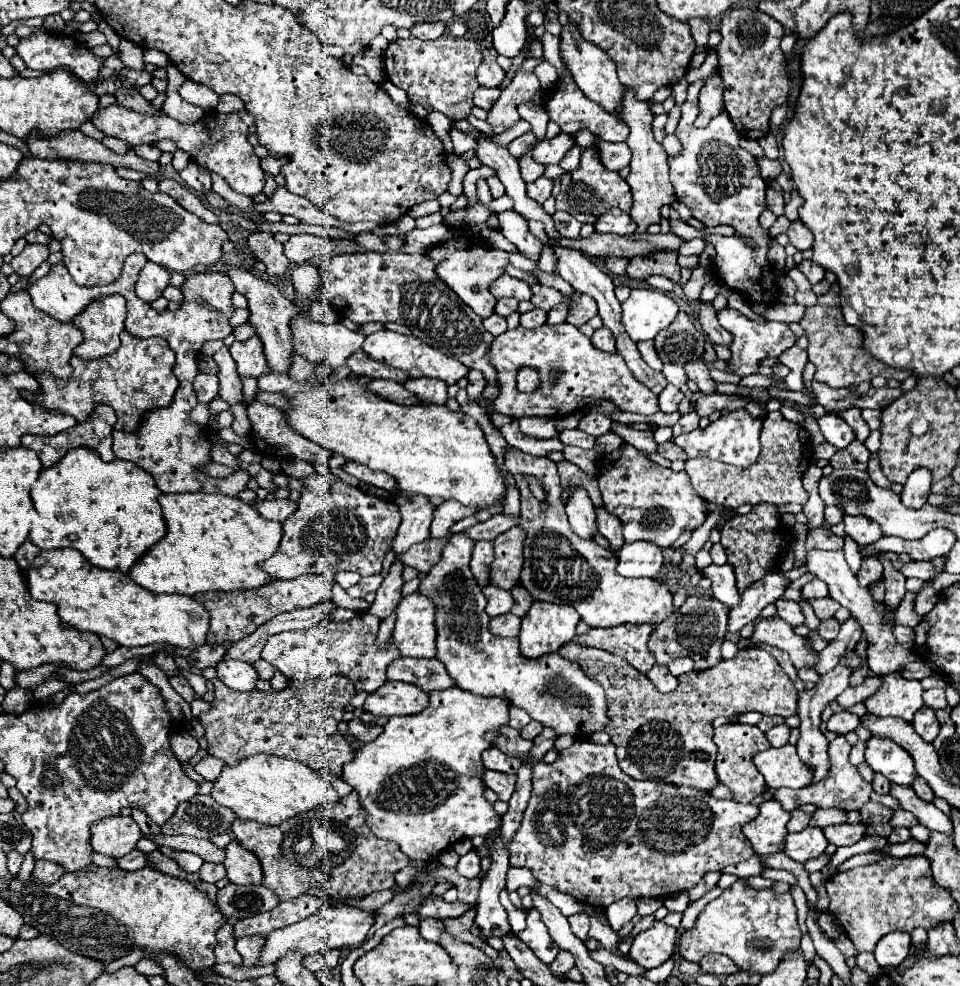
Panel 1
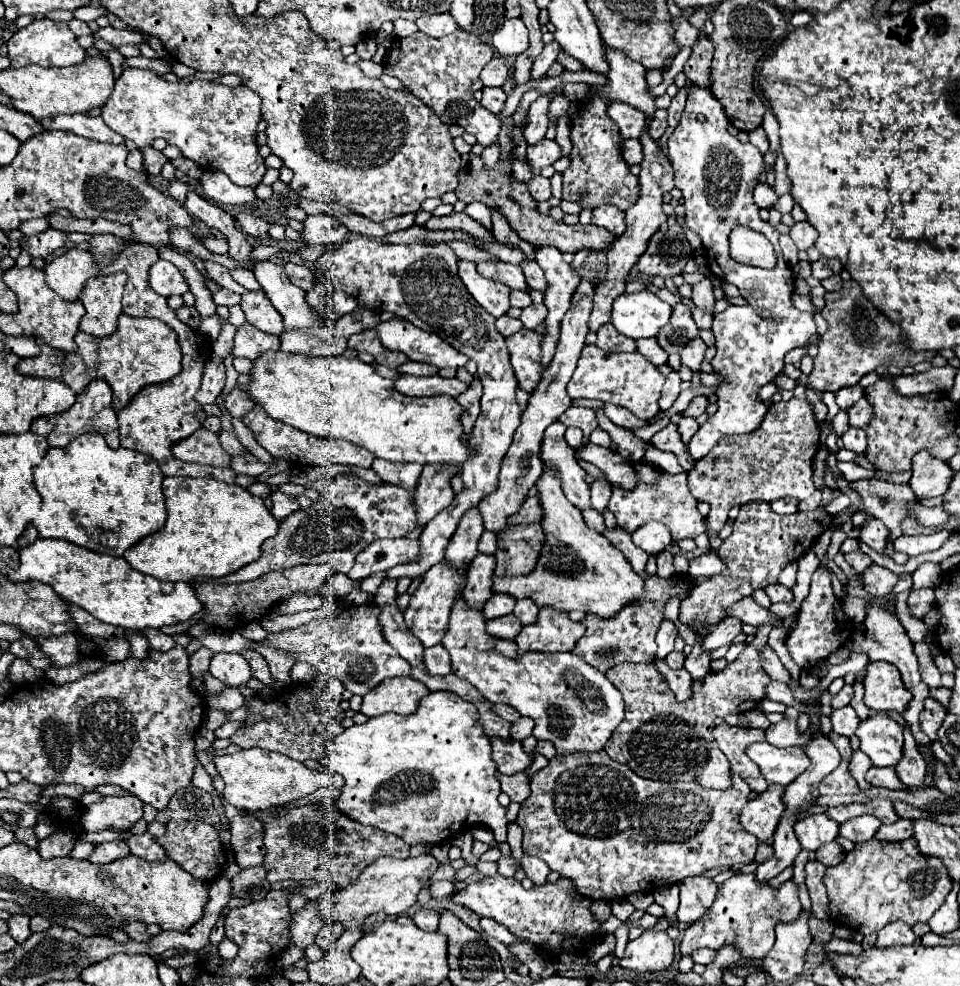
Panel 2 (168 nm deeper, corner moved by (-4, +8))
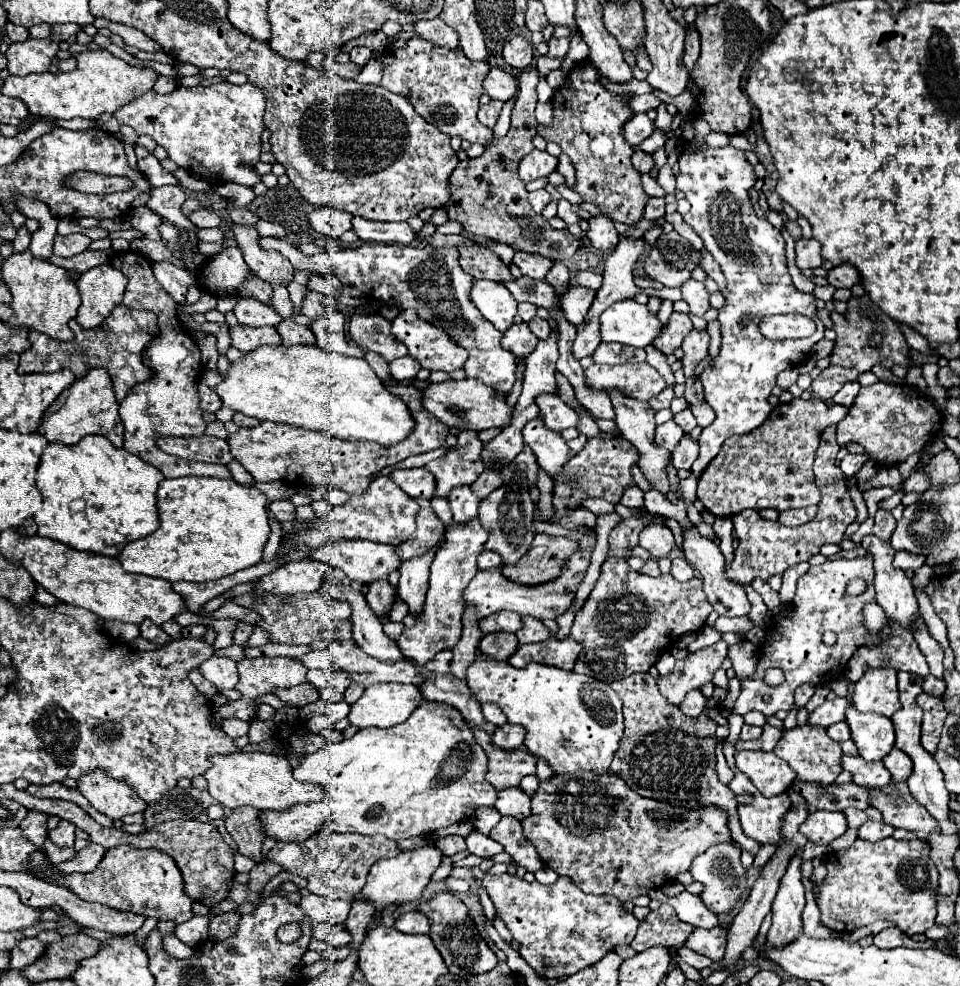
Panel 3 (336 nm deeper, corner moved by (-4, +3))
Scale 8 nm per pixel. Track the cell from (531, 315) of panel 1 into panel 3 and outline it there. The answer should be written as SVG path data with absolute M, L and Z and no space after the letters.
M535 316L535 318L529 322L529 328L531 328L531 332L533 332L539 340L549 338L549 324L547 324L545 320L541 320L539 316Z

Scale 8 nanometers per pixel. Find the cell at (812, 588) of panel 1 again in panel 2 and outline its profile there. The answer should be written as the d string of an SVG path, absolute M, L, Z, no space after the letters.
M817 569L811 579L811 591L807 599L801 603L799 615L797 615L797 627L787 635L787 649L793 657L793 661L801 669L811 669L817 665L817 661L825 659L831 651L845 645L845 641L851 637L853 627L851 623L845 623L845 615L841 609L841 602L833 591L831 579L823 569Z

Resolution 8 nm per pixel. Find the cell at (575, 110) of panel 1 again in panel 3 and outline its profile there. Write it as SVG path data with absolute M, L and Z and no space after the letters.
M635 114L623 126L623 134L631 142L631 146L639 146L645 138L649 138L649 134L653 134L653 130L655 130L655 124L647 118L647 114Z

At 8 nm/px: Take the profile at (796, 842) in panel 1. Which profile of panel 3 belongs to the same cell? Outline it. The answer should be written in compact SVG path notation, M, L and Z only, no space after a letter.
M817 810L811 812L809 818L801 824L801 834L815 844L831 844L835 838L845 834L847 818L843 812Z

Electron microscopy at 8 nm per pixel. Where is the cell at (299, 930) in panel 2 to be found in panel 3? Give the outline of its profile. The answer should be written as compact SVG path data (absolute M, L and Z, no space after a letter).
M307 894L301 898L299 906L313 920L313 926L317 926L323 920L331 920L335 924L345 922L351 902L349 900L333 900L333 898L317 896L317 894Z

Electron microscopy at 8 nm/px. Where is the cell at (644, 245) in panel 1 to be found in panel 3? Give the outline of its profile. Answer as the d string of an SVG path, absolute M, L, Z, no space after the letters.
M527 68L525 72L521 72L519 94L515 100L511 128L507 136L499 140L489 140L489 144L483 146L485 152L479 158L467 158L457 164L457 168L449 176L451 196L443 210L447 210L449 220L459 222L473 236L483 236L487 240L509 244L513 250L539 254L549 260L567 260L577 252L581 240L571 236L569 230L551 228L551 224L543 216L537 218L537 214L529 206L525 184L517 176L517 166L521 158L533 150L533 136L537 134L537 82L539 74L535 68Z

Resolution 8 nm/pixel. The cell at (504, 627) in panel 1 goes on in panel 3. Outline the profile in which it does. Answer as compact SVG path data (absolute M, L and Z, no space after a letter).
M495 632L495 634L485 634L479 642L479 650L485 656L491 656L495 660L507 660L515 650L519 648L517 636L509 632Z

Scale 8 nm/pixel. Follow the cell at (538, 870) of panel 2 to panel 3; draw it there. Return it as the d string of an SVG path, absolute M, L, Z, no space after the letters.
M511 816L501 818L501 822L489 832L489 836L497 840L505 848L505 852L509 852L515 862L525 866L529 872L537 872L541 868L541 858L535 846L525 838L519 820Z

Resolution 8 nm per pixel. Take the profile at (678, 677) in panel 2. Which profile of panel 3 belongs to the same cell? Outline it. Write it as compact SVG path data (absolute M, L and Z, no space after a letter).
M689 692L687 694L687 698L683 700L683 706L681 706L681 712L685 714L685 716L699 716L701 712L703 712L703 708L705 708L705 696L701 694L701 692Z

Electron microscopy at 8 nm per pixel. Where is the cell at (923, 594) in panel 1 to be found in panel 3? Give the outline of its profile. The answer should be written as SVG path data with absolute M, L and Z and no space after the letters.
M923 620L917 622L917 630L915 630L915 640L919 644L919 648L923 650L923 656L927 658L927 664L929 664L930 673L933 676L943 676L943 658L944 652L939 646L937 640L933 640L927 632L927 626Z

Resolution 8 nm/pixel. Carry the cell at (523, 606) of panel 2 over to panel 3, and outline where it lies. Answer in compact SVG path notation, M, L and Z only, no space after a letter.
M523 618L523 628L517 632L519 644L533 644L533 642L545 642L551 638L551 632L547 626L541 624L537 618Z

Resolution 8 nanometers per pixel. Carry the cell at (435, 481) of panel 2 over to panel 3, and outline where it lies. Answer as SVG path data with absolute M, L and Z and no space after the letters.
M459 432L457 444L445 456L431 460L425 468L437 478L437 494L445 498L457 486L473 484L485 470L477 432Z

